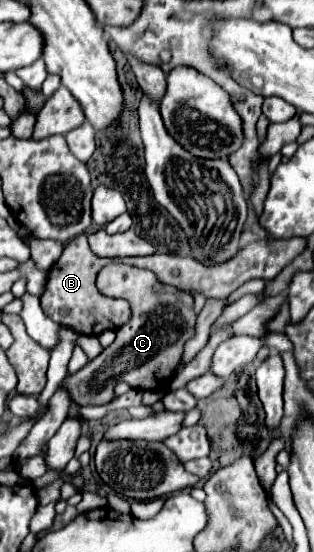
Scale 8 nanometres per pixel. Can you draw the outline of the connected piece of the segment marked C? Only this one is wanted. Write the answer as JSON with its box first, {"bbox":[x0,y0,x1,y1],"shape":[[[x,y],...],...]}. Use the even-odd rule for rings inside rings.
{"bbox":[64,264,194,406],"shape":[[[128,264],[104,266],[98,274],[96,286],[102,294],[126,298],[132,306],[132,318],[128,324],[116,330],[116,340],[112,346],[104,348],[100,356],[64,380],[64,388],[68,388],[72,402],[76,406],[108,404],[114,400],[116,382],[126,380],[144,380],[144,390],[164,390],[180,364],[184,342],[194,334],[194,298],[174,286],[158,282],[150,270]]]}

